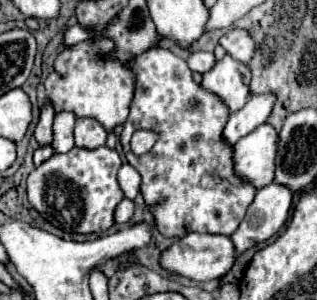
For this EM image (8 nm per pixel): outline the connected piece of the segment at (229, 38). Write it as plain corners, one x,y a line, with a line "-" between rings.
232,29
232,31
228,31
226,35
220,37
218,43
220,43
220,45
226,49
226,53
228,53
232,59
236,59
236,61
248,63
250,57
254,55
254,41
252,41
252,39
248,37
248,33
242,31
242,29

